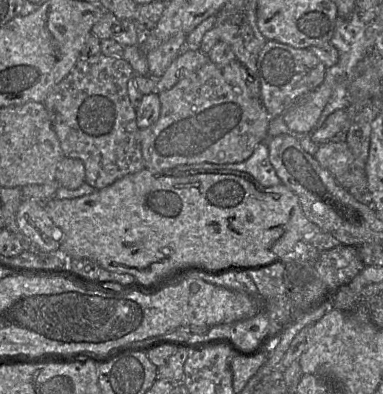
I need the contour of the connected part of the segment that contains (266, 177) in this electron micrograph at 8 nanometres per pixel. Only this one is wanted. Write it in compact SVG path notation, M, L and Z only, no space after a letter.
M265 141L259 143L253 154L245 161L240 163L228 163L228 164L220 164L222 169L210 169L210 170L239 170L250 174L259 184L263 187L271 187L276 186L281 182L280 178L278 177L274 167L272 166L269 158L269 149Z

